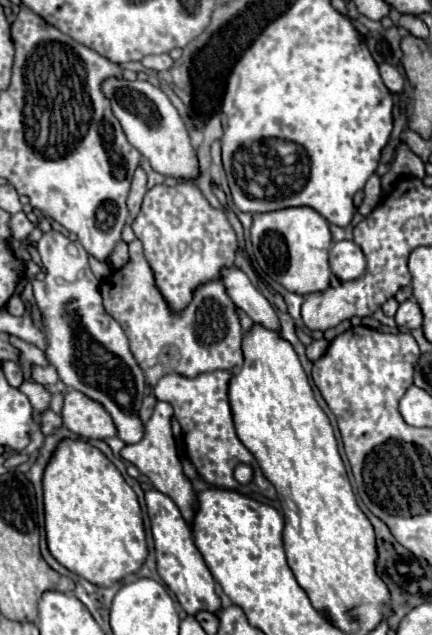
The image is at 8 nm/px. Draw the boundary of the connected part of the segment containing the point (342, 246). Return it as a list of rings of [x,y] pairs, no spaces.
[[[340,240],[330,248],[330,270],[344,282],[356,280],[366,270],[366,258],[352,240]]]

